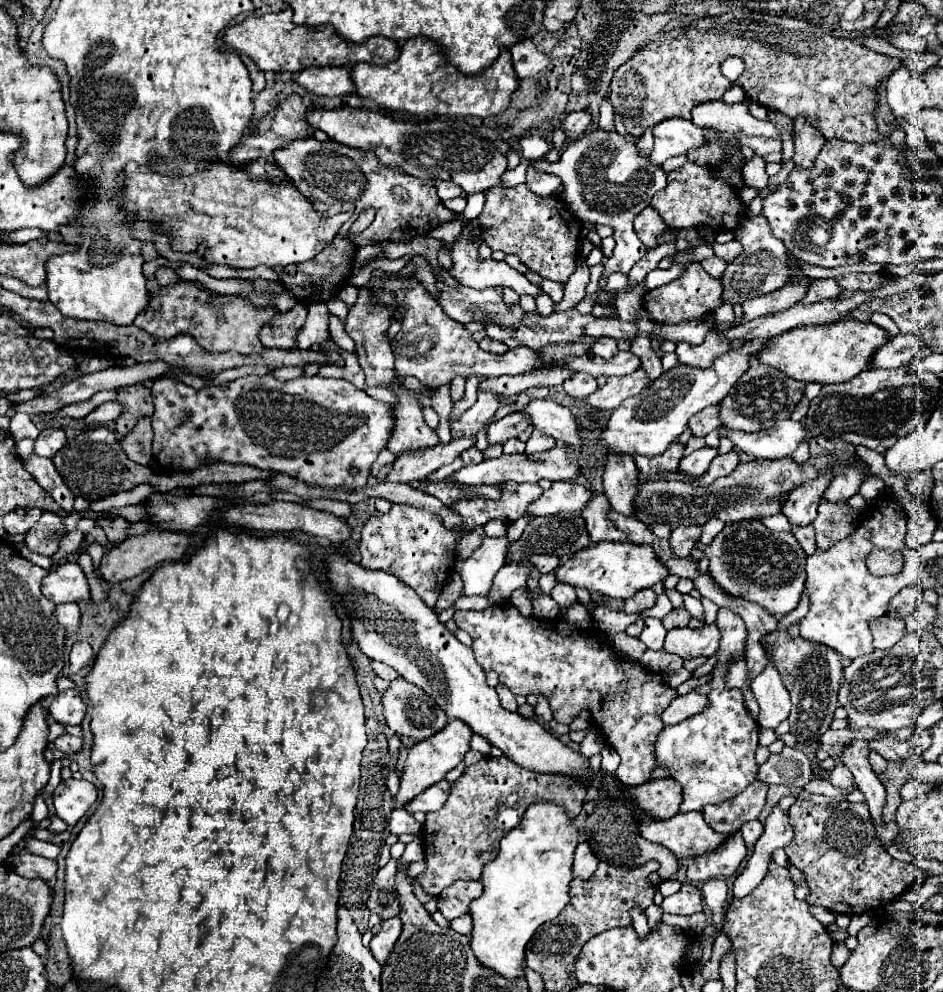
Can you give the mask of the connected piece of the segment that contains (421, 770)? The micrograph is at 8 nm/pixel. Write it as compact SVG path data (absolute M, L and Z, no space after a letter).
M449 720L447 728L443 728L443 732L435 732L435 736L415 742L413 748L409 750L409 756L407 756L407 762L405 762L405 768L401 774L401 788L399 788L399 794L395 796L397 808L403 808L407 804L407 800L413 800L425 788L443 780L451 768L455 768L459 762L463 762L463 756L471 750L471 736L473 736L473 732L467 728L467 724L463 724L461 720Z

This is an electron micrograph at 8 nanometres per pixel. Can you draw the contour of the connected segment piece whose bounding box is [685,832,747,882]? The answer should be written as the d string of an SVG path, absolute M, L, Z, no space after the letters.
M735 832L725 840L723 848L693 858L687 866L685 876L689 882L705 882L711 878L733 876L739 870L745 856L747 856L747 846L741 838L741 832Z

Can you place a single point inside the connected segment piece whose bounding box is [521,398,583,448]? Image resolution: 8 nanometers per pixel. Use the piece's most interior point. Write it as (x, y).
(548, 416)

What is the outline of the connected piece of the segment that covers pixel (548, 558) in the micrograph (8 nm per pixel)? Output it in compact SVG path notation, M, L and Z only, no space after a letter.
M535 554L535 556L529 556L527 560L533 562L539 568L539 572L551 572L559 566L559 556L555 554Z

